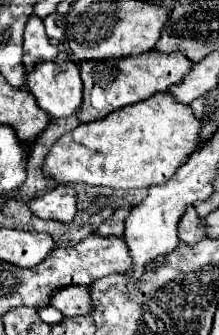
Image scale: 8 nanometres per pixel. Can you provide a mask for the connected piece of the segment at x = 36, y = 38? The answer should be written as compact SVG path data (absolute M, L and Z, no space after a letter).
M32 16L24 32L24 64L32 66L40 58L56 58L58 50L48 42L44 32L44 22L38 16Z

